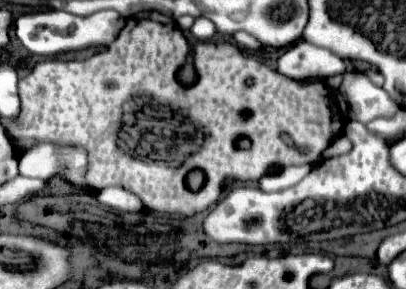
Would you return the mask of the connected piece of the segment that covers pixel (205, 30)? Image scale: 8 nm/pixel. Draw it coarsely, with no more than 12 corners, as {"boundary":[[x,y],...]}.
{"boundary":[[198,18],[192,34],[198,40],[210,40],[216,32],[214,24]]}

